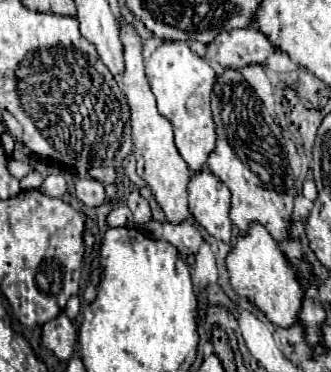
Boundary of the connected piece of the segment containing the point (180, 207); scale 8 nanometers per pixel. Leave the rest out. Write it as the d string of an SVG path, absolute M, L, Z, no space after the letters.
M119 23L119 37L123 43L123 57L125 57L125 69L121 73L121 89L127 95L131 109L131 137L133 137L133 153L137 157L137 173L151 187L157 203L167 215L167 221L183 221L189 215L187 183L191 171L173 143L171 123L157 111L155 97L149 89L143 69L143 39L135 33L135 27L129 23Z

